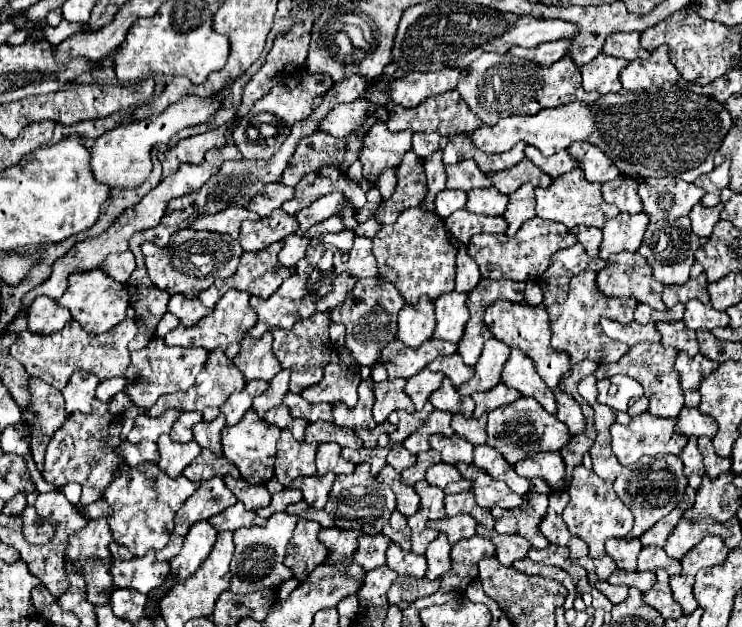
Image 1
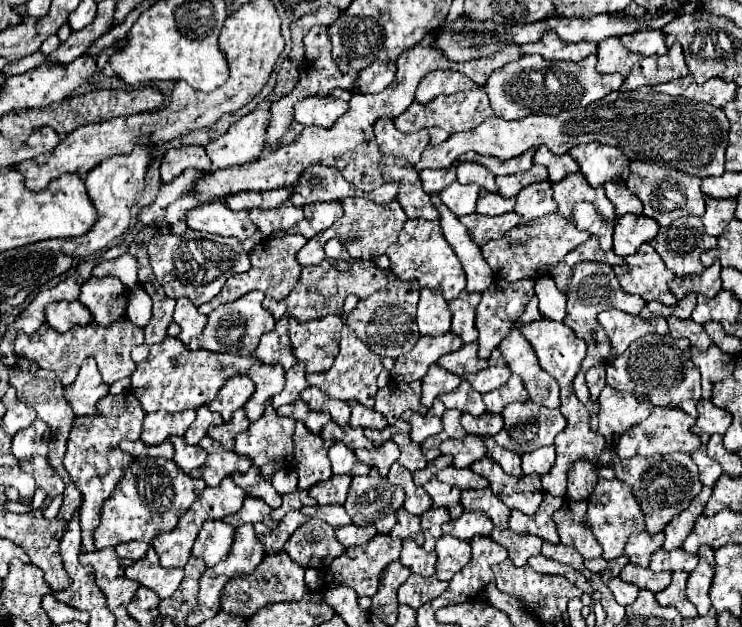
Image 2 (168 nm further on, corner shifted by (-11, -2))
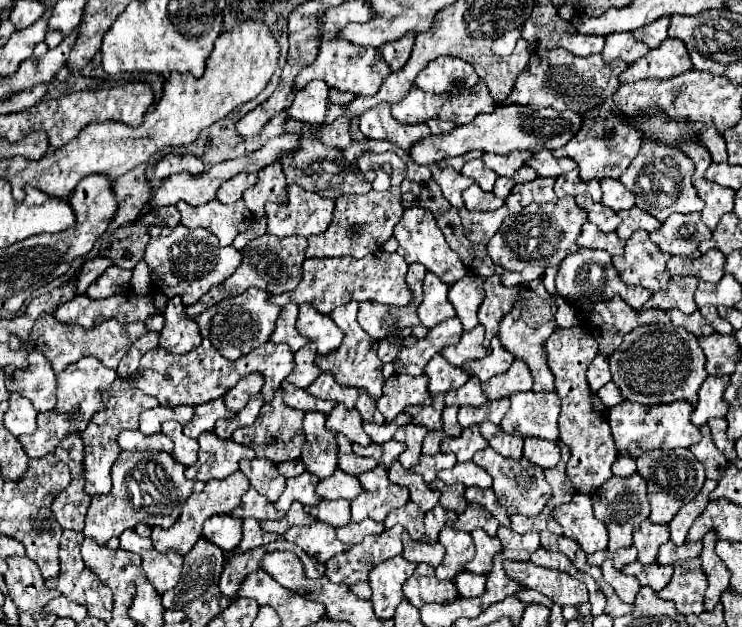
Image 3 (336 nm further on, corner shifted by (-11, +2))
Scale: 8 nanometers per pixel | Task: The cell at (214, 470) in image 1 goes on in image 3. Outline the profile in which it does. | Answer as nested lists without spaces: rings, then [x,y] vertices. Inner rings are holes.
[[[203,433],[199,439],[199,459],[195,465],[187,467],[185,475],[193,481],[211,481],[225,479],[239,469],[239,461],[253,459],[253,451],[249,447],[237,445],[235,441],[223,441],[215,433]]]

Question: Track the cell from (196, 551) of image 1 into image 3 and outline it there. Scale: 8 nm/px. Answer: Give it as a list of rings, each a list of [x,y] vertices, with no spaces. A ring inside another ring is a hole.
[[[215,515],[203,525],[203,539],[215,543],[223,551],[231,551],[241,541],[241,519],[231,515]]]

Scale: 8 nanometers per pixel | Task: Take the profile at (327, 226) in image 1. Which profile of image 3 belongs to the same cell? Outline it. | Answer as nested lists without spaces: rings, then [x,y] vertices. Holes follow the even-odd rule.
[[[391,187],[389,191],[377,193],[377,191],[369,191],[367,195],[341,195],[339,199],[345,201],[337,201],[337,203],[345,203],[345,205],[337,205],[335,207],[335,217],[329,225],[329,229],[321,235],[315,235],[309,241],[305,255],[307,257],[343,257],[351,256],[355,259],[361,259],[365,255],[369,255],[371,251],[379,251],[383,247],[383,243],[393,237],[393,227],[399,223],[399,219],[403,217],[403,205],[401,205],[401,189],[399,187]]]

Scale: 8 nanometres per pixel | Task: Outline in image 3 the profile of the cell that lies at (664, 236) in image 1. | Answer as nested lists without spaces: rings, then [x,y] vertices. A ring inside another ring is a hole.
[[[671,213],[663,225],[651,233],[651,241],[669,255],[699,259],[699,243],[711,239],[711,231],[699,213]]]

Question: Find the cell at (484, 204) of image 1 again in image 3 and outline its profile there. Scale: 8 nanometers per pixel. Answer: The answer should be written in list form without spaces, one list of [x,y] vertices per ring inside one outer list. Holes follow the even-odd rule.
[[[473,183],[467,191],[463,191],[463,199],[465,199],[465,207],[471,211],[495,211],[505,203],[493,193],[483,191],[477,183]]]

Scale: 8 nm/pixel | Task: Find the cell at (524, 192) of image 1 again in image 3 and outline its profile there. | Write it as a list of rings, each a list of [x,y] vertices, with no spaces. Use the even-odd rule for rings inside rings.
[[[537,177],[529,183],[519,183],[513,187],[513,193],[521,195],[521,205],[529,203],[555,203],[557,197],[553,193],[555,177]]]

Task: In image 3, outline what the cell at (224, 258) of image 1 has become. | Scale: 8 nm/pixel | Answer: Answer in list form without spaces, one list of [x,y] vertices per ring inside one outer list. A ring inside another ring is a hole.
[[[149,227],[149,243],[145,249],[145,263],[149,265],[151,283],[167,297],[181,295],[183,305],[197,303],[213,285],[223,283],[241,263],[241,253],[229,245],[221,247],[219,239],[207,229],[177,227]]]

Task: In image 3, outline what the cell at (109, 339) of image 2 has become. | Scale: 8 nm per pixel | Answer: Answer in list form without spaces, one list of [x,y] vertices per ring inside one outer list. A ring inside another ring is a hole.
[[[39,315],[39,319],[35,321],[31,333],[29,333],[29,339],[27,341],[21,341],[11,335],[11,349],[25,349],[27,353],[31,351],[39,351],[43,353],[51,365],[53,365],[53,371],[55,373],[61,373],[65,371],[67,365],[79,361],[81,357],[85,355],[93,355],[97,357],[105,367],[109,369],[117,369],[119,361],[123,359],[123,355],[129,351],[131,343],[139,337],[143,337],[147,333],[147,327],[143,321],[135,321],[135,323],[129,323],[129,325],[123,325],[123,323],[117,323],[115,319],[111,321],[105,321],[93,329],[85,329],[85,327],[79,327],[79,325],[65,325],[65,323],[59,323],[55,321],[53,315]]]

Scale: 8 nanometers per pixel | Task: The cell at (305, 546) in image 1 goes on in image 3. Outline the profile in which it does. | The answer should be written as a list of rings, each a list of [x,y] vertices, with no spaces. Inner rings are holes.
[[[315,521],[307,527],[291,527],[285,531],[283,539],[299,545],[307,555],[311,555],[319,563],[325,563],[327,559],[349,549],[349,545],[337,539],[335,527],[323,521]]]

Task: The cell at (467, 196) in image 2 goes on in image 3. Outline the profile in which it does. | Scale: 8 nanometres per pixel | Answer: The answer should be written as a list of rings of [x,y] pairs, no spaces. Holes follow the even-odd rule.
[[[437,165],[431,167],[431,173],[433,173],[433,179],[439,183],[445,199],[455,207],[455,209],[463,209],[465,203],[463,203],[463,197],[461,193],[473,185],[473,181],[461,173],[457,173],[455,169],[447,167],[447,169],[439,169]]]

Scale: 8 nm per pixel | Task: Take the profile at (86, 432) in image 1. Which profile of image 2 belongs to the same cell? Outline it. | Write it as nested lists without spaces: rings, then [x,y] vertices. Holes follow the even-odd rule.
[[[125,391],[121,395],[107,395],[99,401],[99,415],[87,415],[87,417],[75,417],[69,441],[67,441],[67,453],[65,453],[65,469],[71,475],[71,481],[77,485],[77,489],[83,495],[81,505],[81,531],[83,531],[83,551],[93,551],[93,529],[99,525],[101,515],[101,503],[111,495],[127,467],[133,463],[133,457],[123,453],[119,449],[121,439],[137,441],[141,437],[141,425],[145,419],[145,411],[139,407],[139,401],[131,391]]]

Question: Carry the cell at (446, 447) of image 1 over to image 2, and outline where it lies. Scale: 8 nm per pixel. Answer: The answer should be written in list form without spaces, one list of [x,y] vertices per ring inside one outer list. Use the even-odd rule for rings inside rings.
[[[467,435],[465,439],[447,439],[441,443],[441,455],[451,455],[453,465],[459,469],[469,467],[471,463],[483,459],[487,455],[487,447],[483,437]]]

